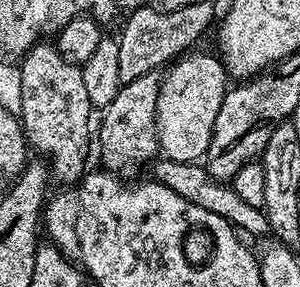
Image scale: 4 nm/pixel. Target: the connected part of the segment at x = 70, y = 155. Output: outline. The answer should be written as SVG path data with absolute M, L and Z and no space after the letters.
M40 42L31 47L18 65L21 74L21 110L18 117L23 131L27 133L27 142L35 148L40 157L49 165L49 172L60 180L60 185L74 186L83 179L88 171L87 151L93 148L93 109L89 102L89 93L85 91L85 78L80 65L59 53L58 47L51 42Z

